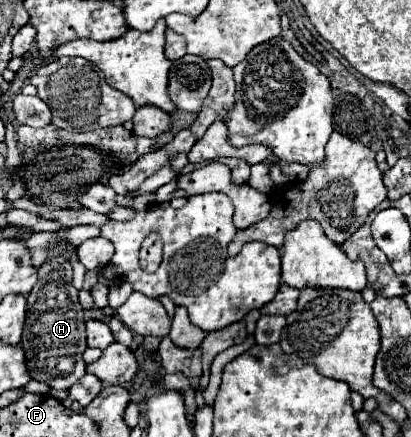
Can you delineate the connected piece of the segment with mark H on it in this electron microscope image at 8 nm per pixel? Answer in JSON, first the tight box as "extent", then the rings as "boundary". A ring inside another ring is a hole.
{"extent":[21,243,87,391],"boundary":[[[61,243],[49,251],[47,261],[39,267],[39,279],[35,283],[35,289],[31,289],[27,297],[27,319],[25,319],[25,331],[21,347],[25,351],[27,361],[47,361],[47,359],[61,359],[61,357],[73,357],[73,369],[71,371],[59,371],[59,369],[31,369],[29,375],[35,381],[47,383],[51,389],[65,391],[69,389],[77,379],[85,375],[85,361],[83,351],[87,349],[85,341],[85,311],[79,305],[77,289],[71,285],[71,263],[61,257],[61,249],[69,243]]]}

